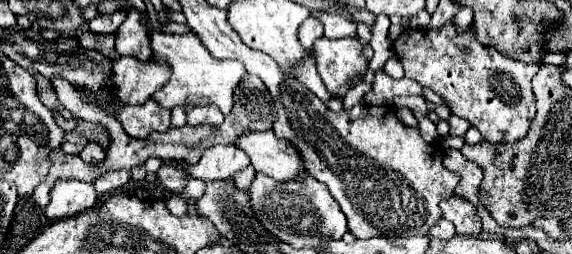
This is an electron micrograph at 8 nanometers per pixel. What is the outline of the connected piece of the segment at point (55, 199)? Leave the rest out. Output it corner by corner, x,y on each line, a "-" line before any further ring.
58,181
50,193
50,205
46,207
48,221
60,221
66,217
74,217
78,213
84,213
96,205
96,193
94,185
82,183
82,181

